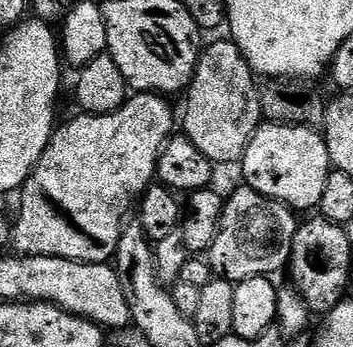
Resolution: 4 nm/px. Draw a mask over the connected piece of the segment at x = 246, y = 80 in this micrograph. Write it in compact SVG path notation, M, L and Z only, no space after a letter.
M224 37L217 43L210 44L209 47L207 44L201 50L200 60L196 62L196 72L192 74L192 82L186 88L188 100L184 103L184 115L182 111L182 131L190 141L194 141L194 145L198 145L199 151L206 153L206 157L213 165L239 164L243 160L254 133L264 119L260 89L261 84L258 82L256 72L246 61L242 49L238 44L232 42L231 38Z

